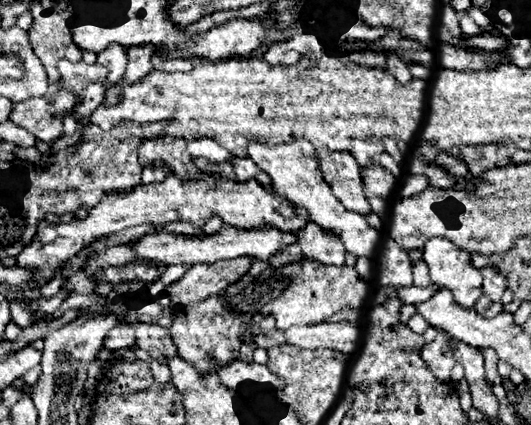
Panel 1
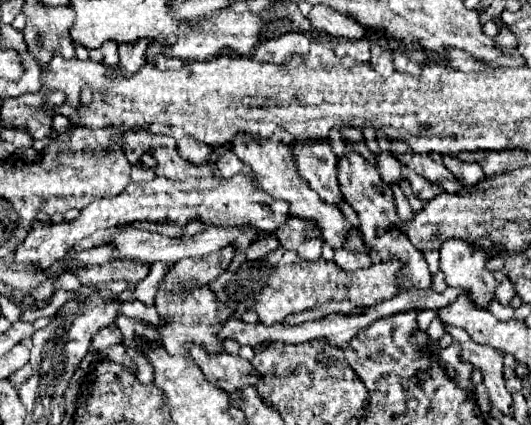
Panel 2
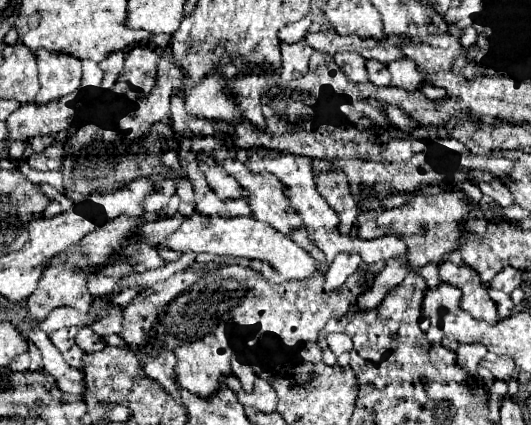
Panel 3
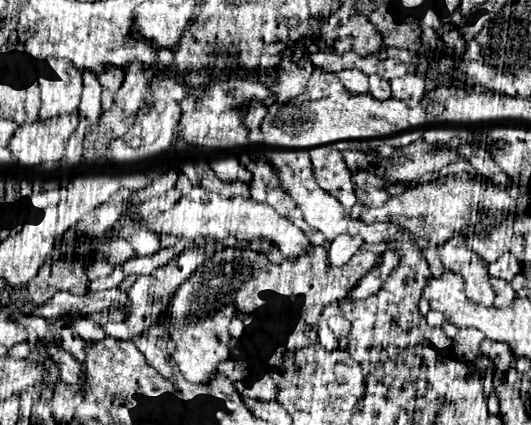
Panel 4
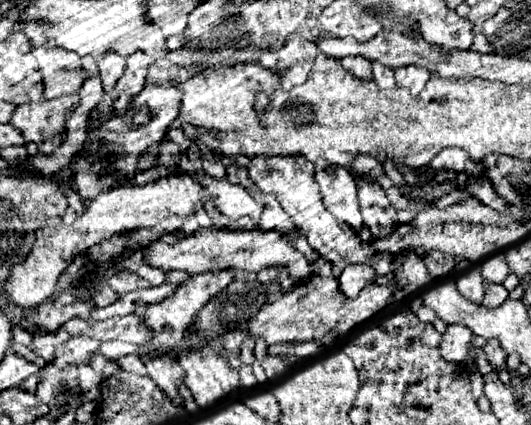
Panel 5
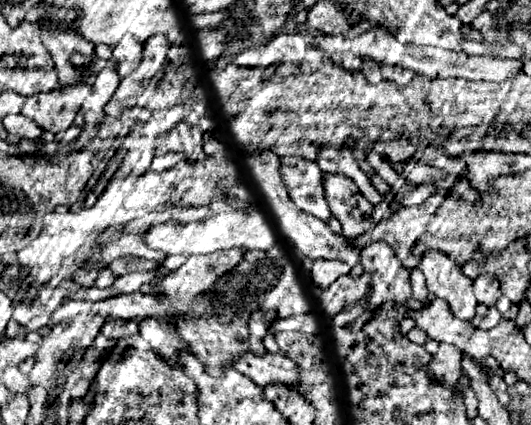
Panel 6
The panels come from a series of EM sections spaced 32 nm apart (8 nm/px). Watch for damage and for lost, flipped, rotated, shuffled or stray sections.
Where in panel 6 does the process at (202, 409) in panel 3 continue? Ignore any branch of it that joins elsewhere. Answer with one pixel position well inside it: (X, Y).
(229, 405)

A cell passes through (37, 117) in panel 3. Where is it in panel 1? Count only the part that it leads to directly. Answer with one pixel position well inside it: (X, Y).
(42, 118)

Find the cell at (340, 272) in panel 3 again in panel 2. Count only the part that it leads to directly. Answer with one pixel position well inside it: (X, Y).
(349, 261)

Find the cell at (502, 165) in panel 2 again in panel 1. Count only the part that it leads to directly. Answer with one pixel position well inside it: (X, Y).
(480, 159)

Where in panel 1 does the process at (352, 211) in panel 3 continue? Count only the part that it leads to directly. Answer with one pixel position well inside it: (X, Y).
(342, 173)

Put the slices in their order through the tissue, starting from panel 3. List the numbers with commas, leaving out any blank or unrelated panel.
3, 4, 5, 6, 1, 2

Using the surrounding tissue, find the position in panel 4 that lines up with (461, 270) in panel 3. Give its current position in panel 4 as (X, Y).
(461, 255)

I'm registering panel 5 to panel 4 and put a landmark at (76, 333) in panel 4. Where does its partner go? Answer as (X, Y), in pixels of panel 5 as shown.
(88, 365)

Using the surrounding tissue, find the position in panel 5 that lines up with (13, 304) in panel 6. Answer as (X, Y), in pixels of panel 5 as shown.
(13, 321)

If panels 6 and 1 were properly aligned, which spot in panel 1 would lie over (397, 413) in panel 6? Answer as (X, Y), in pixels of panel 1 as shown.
(399, 401)

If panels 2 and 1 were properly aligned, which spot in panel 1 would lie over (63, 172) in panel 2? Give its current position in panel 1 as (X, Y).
(72, 174)

